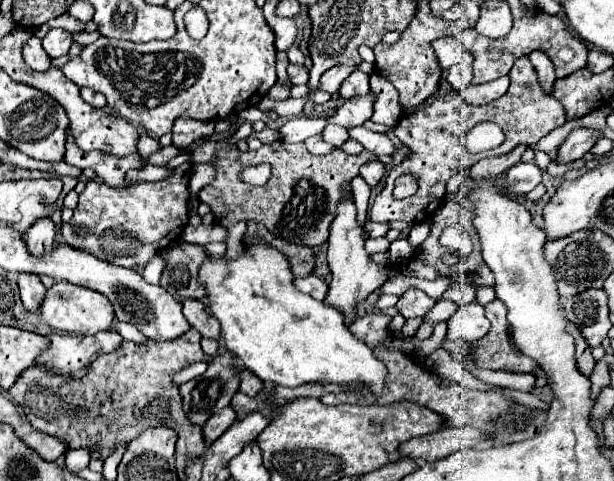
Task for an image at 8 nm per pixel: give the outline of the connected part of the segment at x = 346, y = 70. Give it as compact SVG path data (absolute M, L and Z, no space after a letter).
M333 66L327 70L319 80L319 90L325 90L329 94L335 94L341 86L341 82L355 70L355 66Z

